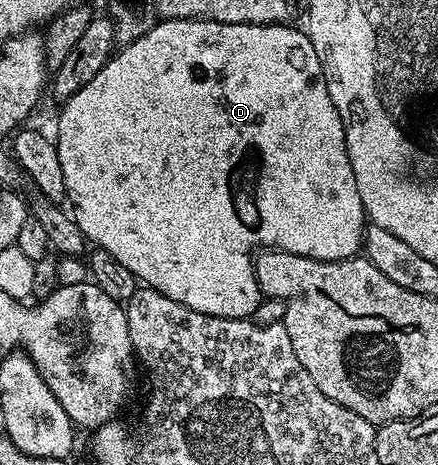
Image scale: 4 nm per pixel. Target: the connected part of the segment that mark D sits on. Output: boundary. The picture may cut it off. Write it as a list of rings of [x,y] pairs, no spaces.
[[[162,20],[155,23],[144,38],[136,38],[136,42],[119,47],[96,78],[61,105],[56,143],[60,167],[64,170],[66,200],[72,209],[74,223],[83,236],[97,247],[108,250],[120,266],[126,267],[135,281],[200,314],[223,316],[229,320],[241,320],[251,315],[252,253],[255,250],[277,250],[313,260],[349,260],[359,255],[364,244],[368,217],[360,202],[360,190],[356,190],[352,162],[348,162],[342,119],[336,106],[332,106],[322,63],[316,58],[309,36],[305,31],[298,29],[297,32],[290,27],[294,26]]]

